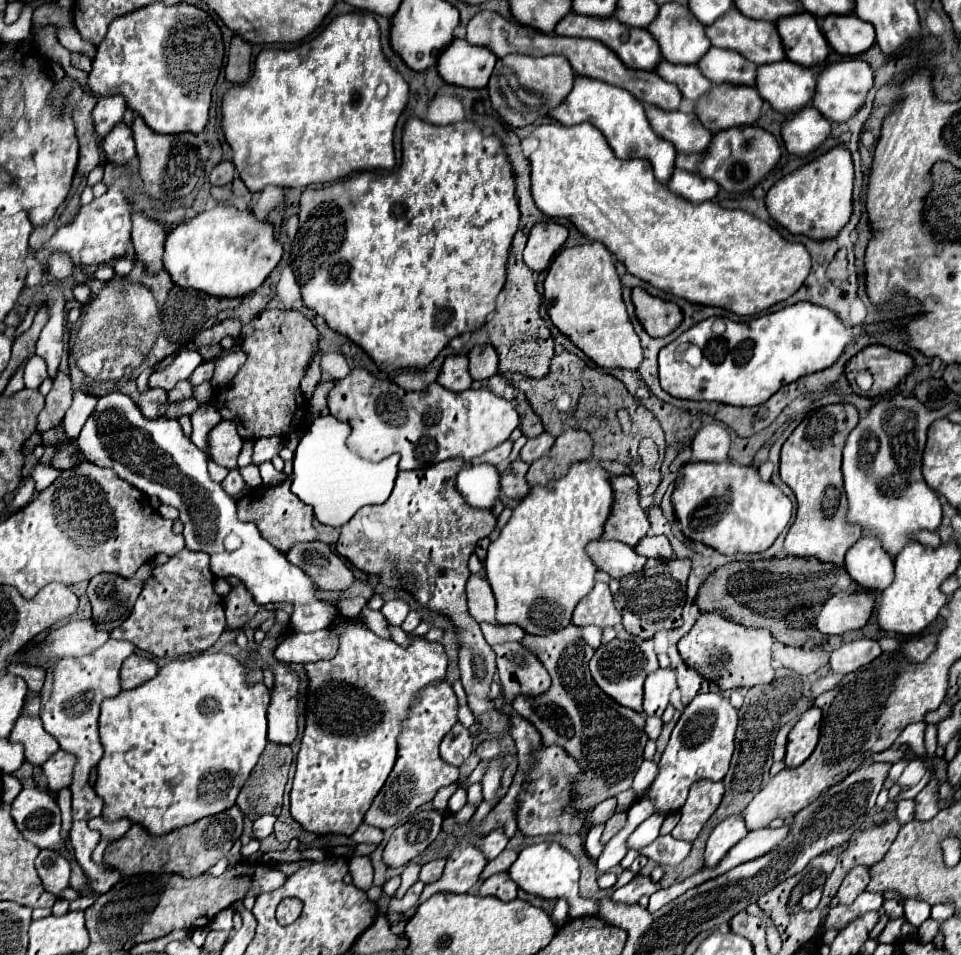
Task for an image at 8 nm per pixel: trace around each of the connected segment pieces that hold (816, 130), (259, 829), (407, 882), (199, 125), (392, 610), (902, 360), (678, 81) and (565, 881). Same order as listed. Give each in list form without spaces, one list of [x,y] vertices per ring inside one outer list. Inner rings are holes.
[[[806,108],[802,114],[792,114],[782,126],[786,150],[796,156],[808,156],[830,136],[832,122],[826,120],[816,108]]]
[[[262,814],[260,818],[256,818],[254,820],[254,836],[260,840],[260,838],[266,838],[268,834],[272,834],[274,822],[276,822],[274,814]]]
[[[410,864],[408,868],[404,868],[404,872],[402,872],[402,882],[400,882],[400,886],[398,886],[398,890],[396,890],[396,898],[402,898],[404,894],[406,894],[406,890],[418,880],[418,872],[420,872],[420,864]]]
[[[164,2],[148,4],[130,14],[118,16],[110,22],[106,38],[98,44],[92,60],[92,72],[88,74],[88,86],[94,94],[110,96],[122,94],[128,108],[138,112],[150,128],[160,134],[202,132],[208,124],[208,110],[212,102],[212,88],[218,80],[224,60],[224,42],[218,24],[208,12],[198,6],[178,2],[166,6]]]
[[[394,598],[394,600],[388,600],[384,606],[382,606],[382,614],[386,616],[386,620],[394,626],[400,626],[408,614],[410,606],[402,600],[402,598]]]
[[[868,346],[862,352],[858,352],[848,364],[846,364],[846,378],[852,386],[852,390],[860,396],[874,398],[880,394],[886,394],[900,386],[902,380],[908,378],[908,374],[914,370],[912,356],[904,352],[896,352],[888,346]],[[862,370],[870,370],[874,376],[874,384],[868,392],[862,392],[856,384],[856,374]]]
[[[662,60],[656,68],[656,72],[670,84],[676,84],[682,96],[696,104],[706,92],[710,92],[712,82],[704,78],[704,74],[698,70],[698,66],[674,66],[672,62]]]
[[[540,842],[540,844],[532,844],[526,846],[520,854],[518,860],[512,864],[510,868],[510,878],[524,890],[530,894],[536,894],[540,898],[564,898],[569,903],[569,916],[578,918],[581,916],[596,916],[598,914],[598,900],[594,898],[580,898],[578,894],[578,860],[574,858],[574,854],[570,850],[566,850],[562,844],[558,842]]]

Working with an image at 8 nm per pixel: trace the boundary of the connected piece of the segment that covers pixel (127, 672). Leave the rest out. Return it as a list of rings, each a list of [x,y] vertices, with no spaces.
[[[132,654],[130,658],[126,658],[126,662],[122,664],[122,688],[124,690],[132,690],[140,684],[144,684],[146,680],[154,678],[158,672],[156,662],[152,662],[150,658],[142,656],[142,654]]]

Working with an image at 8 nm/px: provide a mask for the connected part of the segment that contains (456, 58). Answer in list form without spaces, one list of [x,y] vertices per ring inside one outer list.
[[[454,40],[438,60],[438,72],[448,84],[464,88],[486,88],[496,64],[496,54],[486,46],[474,46],[466,40]]]

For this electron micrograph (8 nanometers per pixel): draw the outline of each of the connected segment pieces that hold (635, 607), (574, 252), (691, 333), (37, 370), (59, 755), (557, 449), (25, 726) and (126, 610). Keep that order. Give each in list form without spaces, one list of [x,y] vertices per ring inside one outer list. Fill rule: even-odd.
[[[648,560],[638,574],[620,580],[620,590],[614,598],[622,614],[626,632],[638,638],[652,638],[662,628],[676,628],[682,624],[682,608],[686,602],[686,580],[690,574],[690,560]]]
[[[588,242],[560,250],[548,268],[548,276],[544,280],[544,298],[550,302],[548,314],[554,326],[562,334],[566,334],[590,360],[594,360],[602,368],[638,370],[638,366],[644,360],[640,338],[634,332],[634,326],[626,312],[626,304],[622,300],[622,286],[612,262],[612,254],[606,250],[602,242]]]
[[[796,302],[750,322],[726,320],[724,334],[714,330],[714,322],[716,316],[698,322],[660,350],[660,386],[670,396],[714,400],[732,406],[758,406],[778,392],[780,386],[832,366],[848,346],[874,326],[864,322],[850,326],[836,312],[810,302]],[[682,342],[692,342],[702,348],[704,360],[698,368],[674,360],[674,350]]]
[[[32,356],[24,368],[24,386],[38,388],[44,378],[48,378],[48,366],[46,366],[44,358]]]
[[[58,750],[58,752],[42,766],[42,770],[44,770],[46,778],[48,778],[48,788],[50,788],[50,792],[58,794],[60,790],[72,786],[74,766],[76,766],[74,754],[68,754],[68,752],[64,752],[64,750]]]
[[[570,428],[556,438],[548,454],[530,464],[526,480],[530,486],[538,486],[554,478],[562,478],[572,462],[588,460],[590,452],[592,452],[592,438],[588,436],[588,432]]]
[[[26,714],[18,718],[8,740],[24,746],[24,760],[32,766],[42,766],[60,748],[58,740],[42,728],[40,718],[28,718]]]
[[[144,564],[138,568],[134,578],[120,578],[118,574],[98,574],[88,584],[88,598],[92,604],[92,622],[98,630],[112,630],[120,626],[134,608],[142,582],[150,576],[152,566]]]

